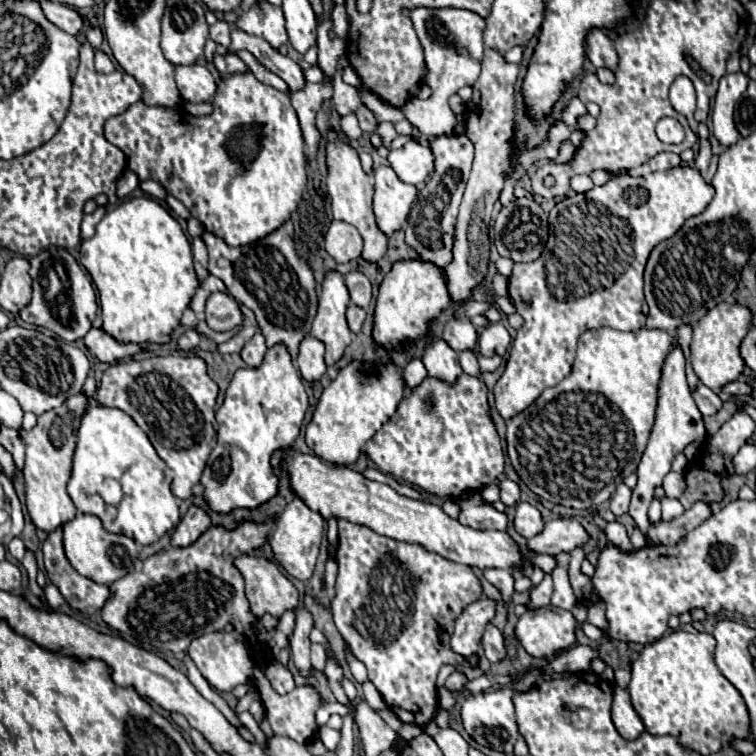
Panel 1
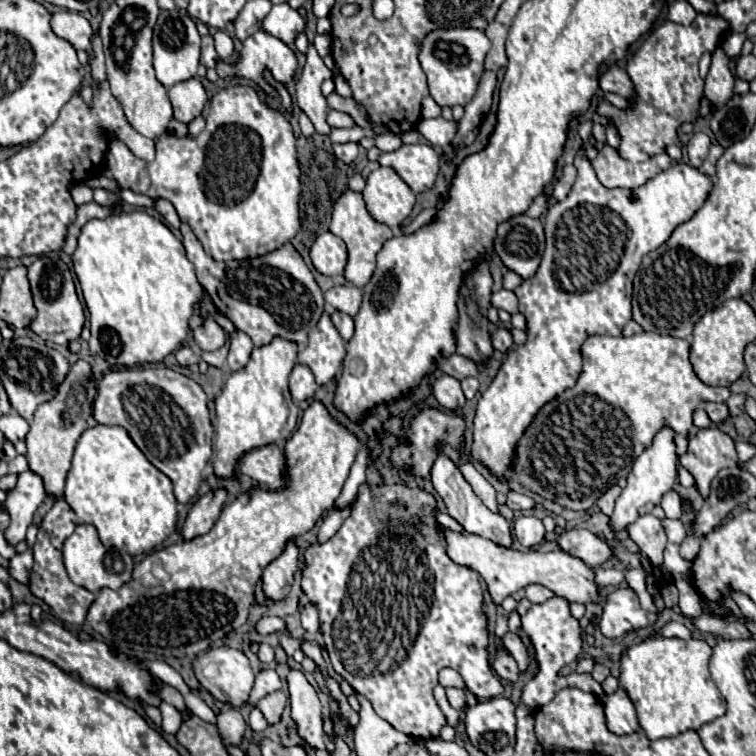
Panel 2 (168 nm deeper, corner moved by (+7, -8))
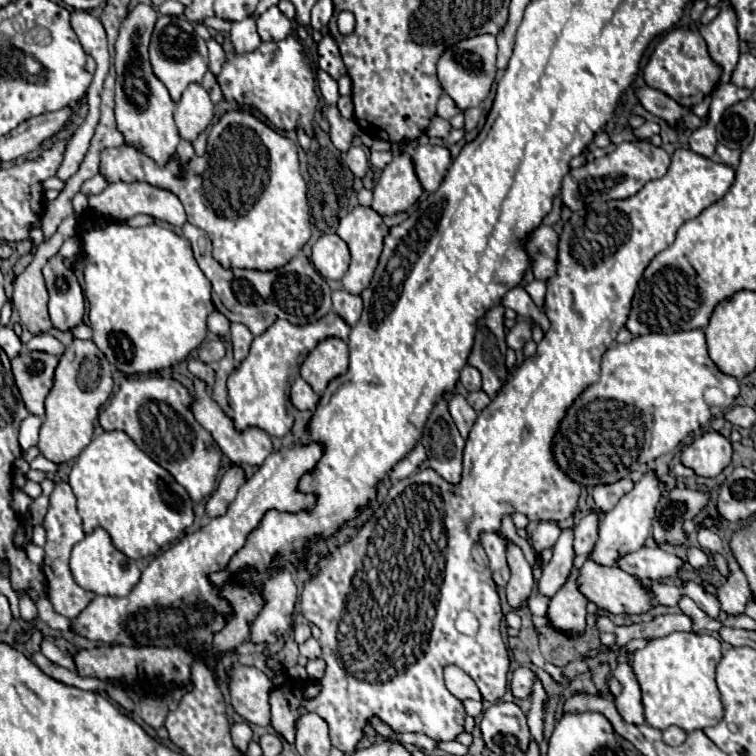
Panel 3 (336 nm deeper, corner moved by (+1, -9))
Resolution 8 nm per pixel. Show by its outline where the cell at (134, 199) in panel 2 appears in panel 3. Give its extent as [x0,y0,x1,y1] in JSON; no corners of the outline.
[82,175,108,195]

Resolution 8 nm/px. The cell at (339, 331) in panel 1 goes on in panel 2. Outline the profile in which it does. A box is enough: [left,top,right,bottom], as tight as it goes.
[298,314,344,386]

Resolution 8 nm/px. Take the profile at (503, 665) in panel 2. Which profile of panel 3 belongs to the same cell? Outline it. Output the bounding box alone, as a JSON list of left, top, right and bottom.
[510,667,536,699]

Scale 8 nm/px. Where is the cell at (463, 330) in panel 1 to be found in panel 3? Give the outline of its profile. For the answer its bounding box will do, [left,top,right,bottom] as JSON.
[460,365,482,391]

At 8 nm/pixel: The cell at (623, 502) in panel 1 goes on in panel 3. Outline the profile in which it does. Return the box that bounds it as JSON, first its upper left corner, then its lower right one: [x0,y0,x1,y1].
[592,479,634,513]

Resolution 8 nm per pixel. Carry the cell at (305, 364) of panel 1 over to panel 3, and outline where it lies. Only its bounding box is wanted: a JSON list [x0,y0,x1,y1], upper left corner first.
[290,377,320,411]

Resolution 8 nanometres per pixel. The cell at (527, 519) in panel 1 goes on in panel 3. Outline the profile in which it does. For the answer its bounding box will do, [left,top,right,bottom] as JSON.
[530,523,560,553]

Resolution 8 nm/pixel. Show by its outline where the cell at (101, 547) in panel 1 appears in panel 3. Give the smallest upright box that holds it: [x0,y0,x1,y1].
[70,527,140,597]

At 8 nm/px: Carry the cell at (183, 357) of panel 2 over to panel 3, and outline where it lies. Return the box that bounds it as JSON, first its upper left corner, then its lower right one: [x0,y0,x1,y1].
[188,357,214,387]

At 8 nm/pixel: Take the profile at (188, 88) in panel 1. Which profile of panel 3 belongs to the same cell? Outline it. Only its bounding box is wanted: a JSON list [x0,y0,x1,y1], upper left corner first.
[174,83,214,141]

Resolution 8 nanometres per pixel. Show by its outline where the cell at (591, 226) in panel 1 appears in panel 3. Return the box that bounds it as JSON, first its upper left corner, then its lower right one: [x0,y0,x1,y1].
[270,149,734,755]

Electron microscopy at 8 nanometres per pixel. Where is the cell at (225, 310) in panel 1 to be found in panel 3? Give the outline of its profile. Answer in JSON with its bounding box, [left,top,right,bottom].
[198,337,226,363]

